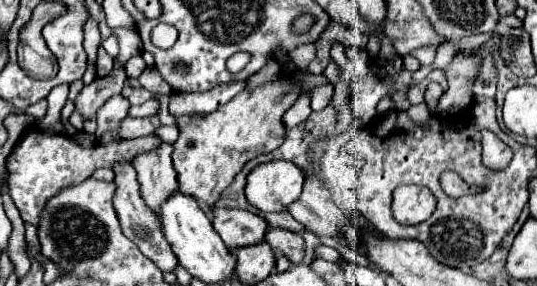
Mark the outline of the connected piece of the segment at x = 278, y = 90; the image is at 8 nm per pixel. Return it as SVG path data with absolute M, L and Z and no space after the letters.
M275 79L257 87L255 91L241 91L225 107L205 117L181 117L179 139L173 143L173 167L177 171L179 191L203 203L211 209L227 189L235 175L253 157L235 155L263 155L281 147L285 139L285 127L281 123L283 113L299 97L301 89L291 79Z

